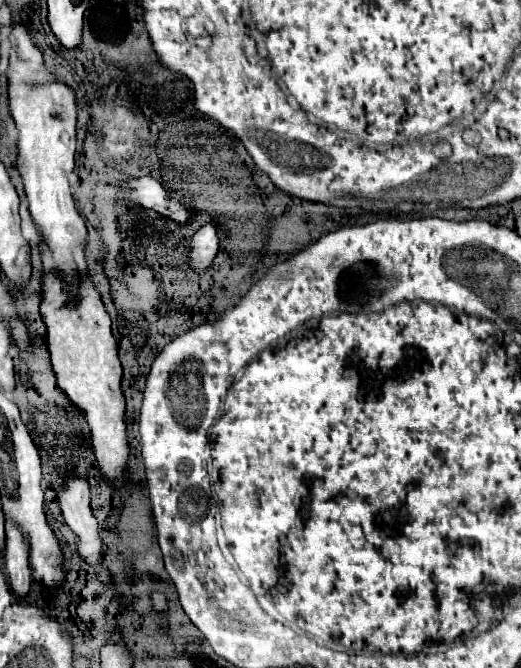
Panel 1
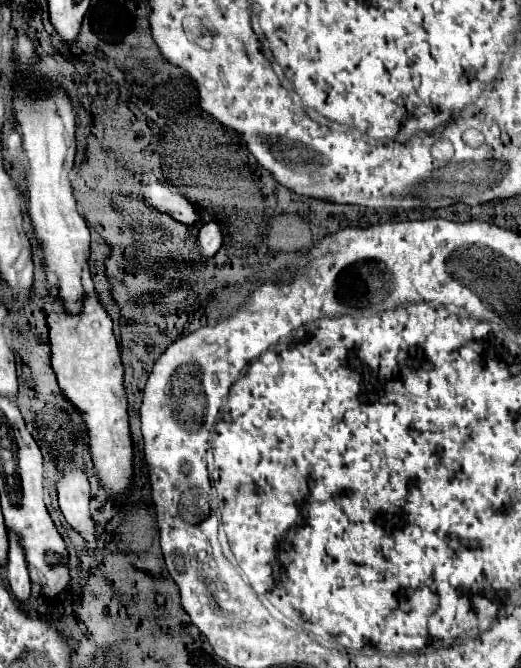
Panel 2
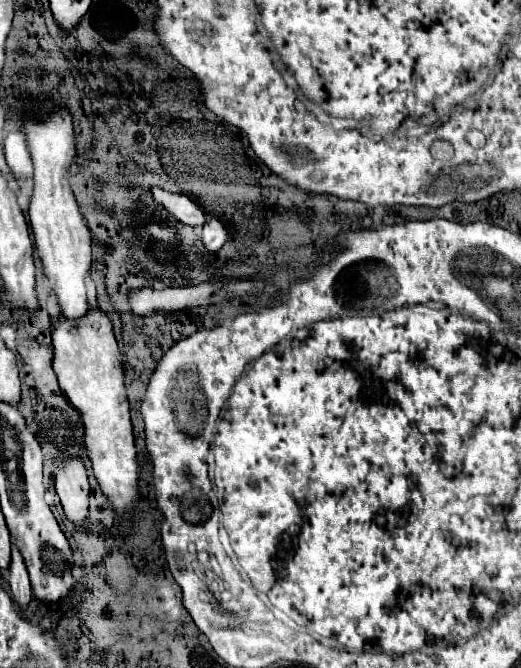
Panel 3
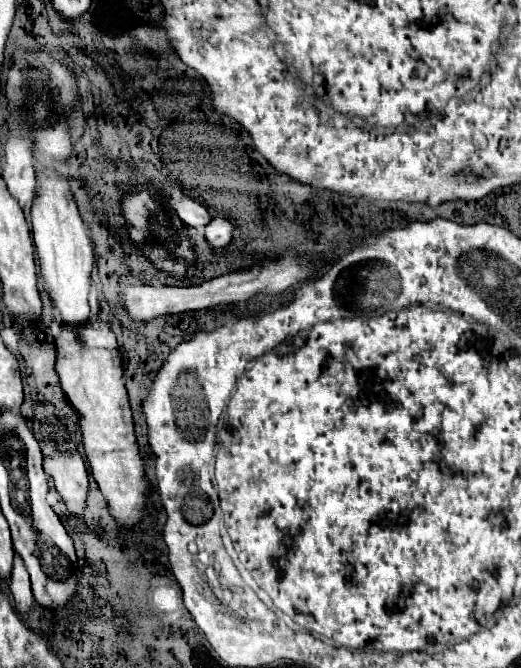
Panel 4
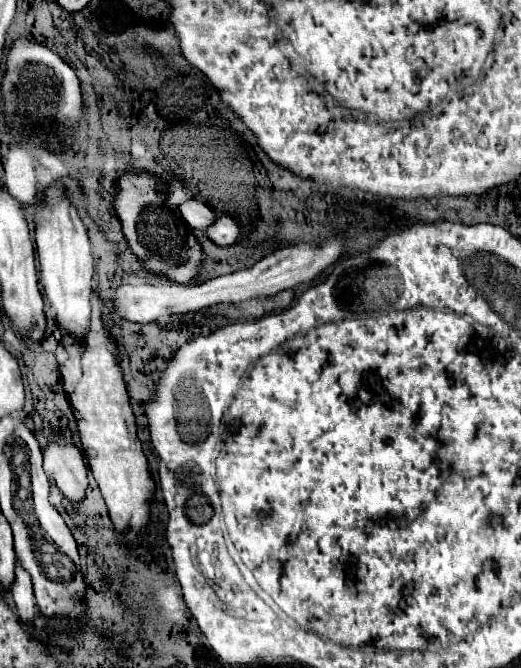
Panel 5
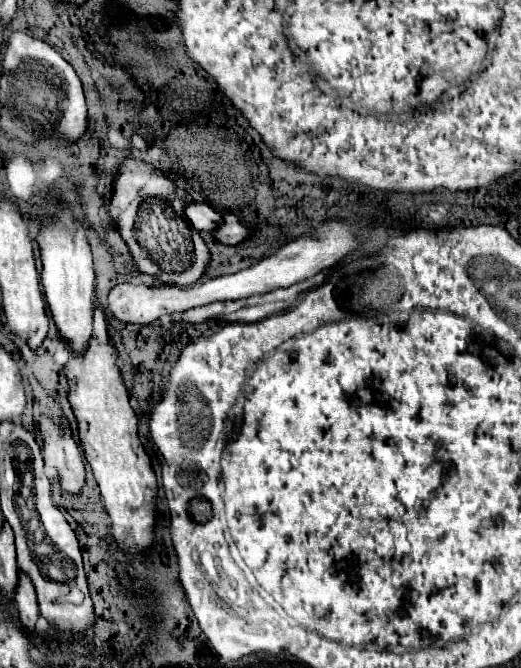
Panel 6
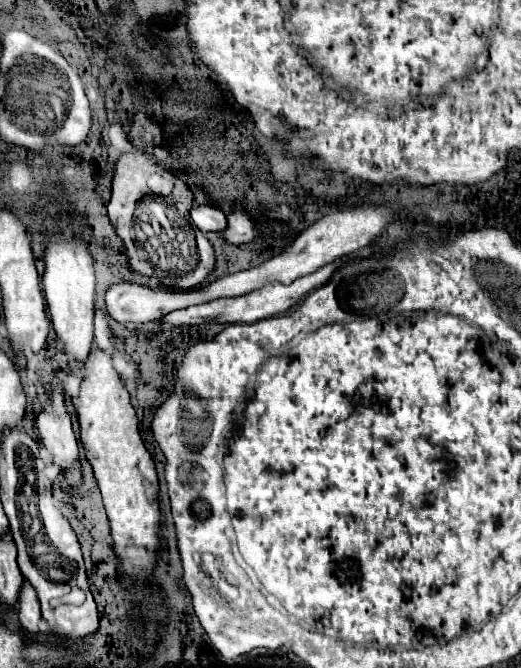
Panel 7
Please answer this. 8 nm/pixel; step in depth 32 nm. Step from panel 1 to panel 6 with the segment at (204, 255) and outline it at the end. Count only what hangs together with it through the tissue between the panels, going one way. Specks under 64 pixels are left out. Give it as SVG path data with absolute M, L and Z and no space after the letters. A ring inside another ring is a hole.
M226 212L224 214L224 224L222 224L222 228L218 228L216 230L216 238L220 240L220 242L224 242L224 244L240 244L240 242L244 242L244 240L248 240L250 238L250 228L248 228L248 224L238 216L238 214L234 214L234 212Z

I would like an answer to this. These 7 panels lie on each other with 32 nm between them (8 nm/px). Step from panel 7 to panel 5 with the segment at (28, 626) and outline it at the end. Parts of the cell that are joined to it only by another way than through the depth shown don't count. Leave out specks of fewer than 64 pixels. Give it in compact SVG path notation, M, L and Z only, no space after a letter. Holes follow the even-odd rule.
M16 564L16 580L12 584L12 596L18 608L20 620L24 624L32 624L34 618L38 616L38 606L36 606L36 596L32 590L32 580L20 564Z

